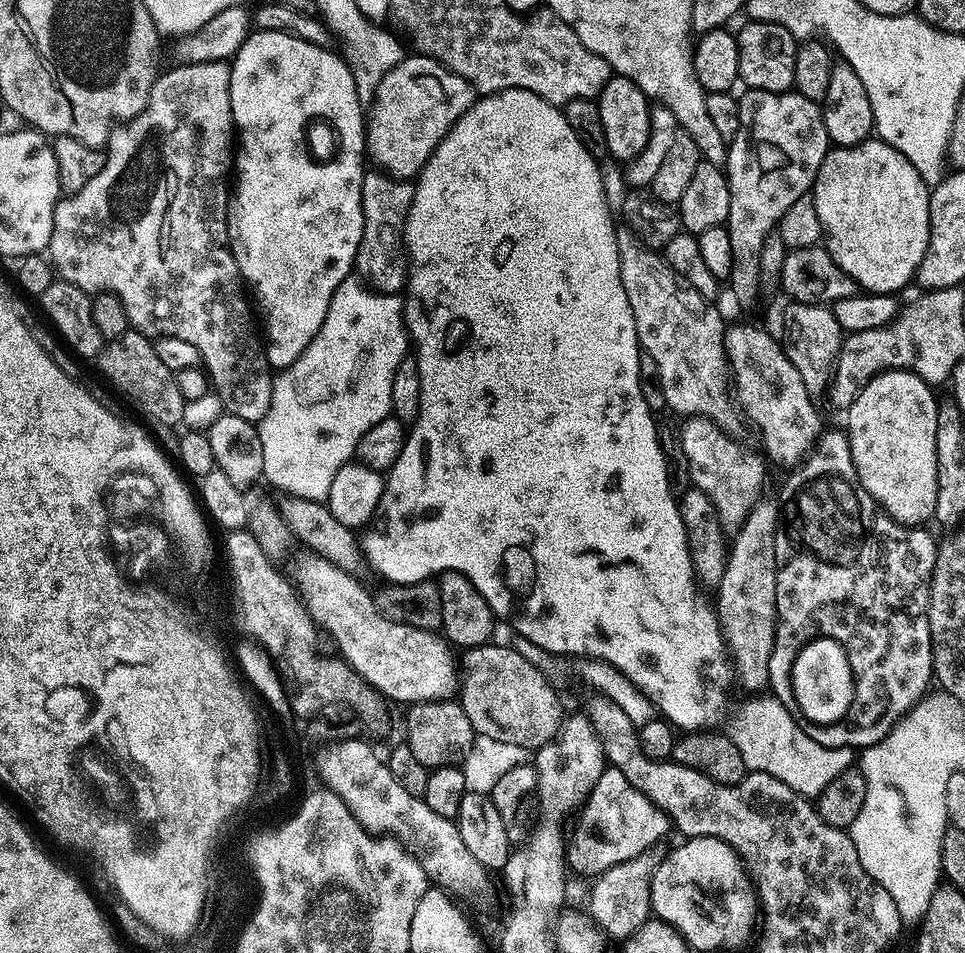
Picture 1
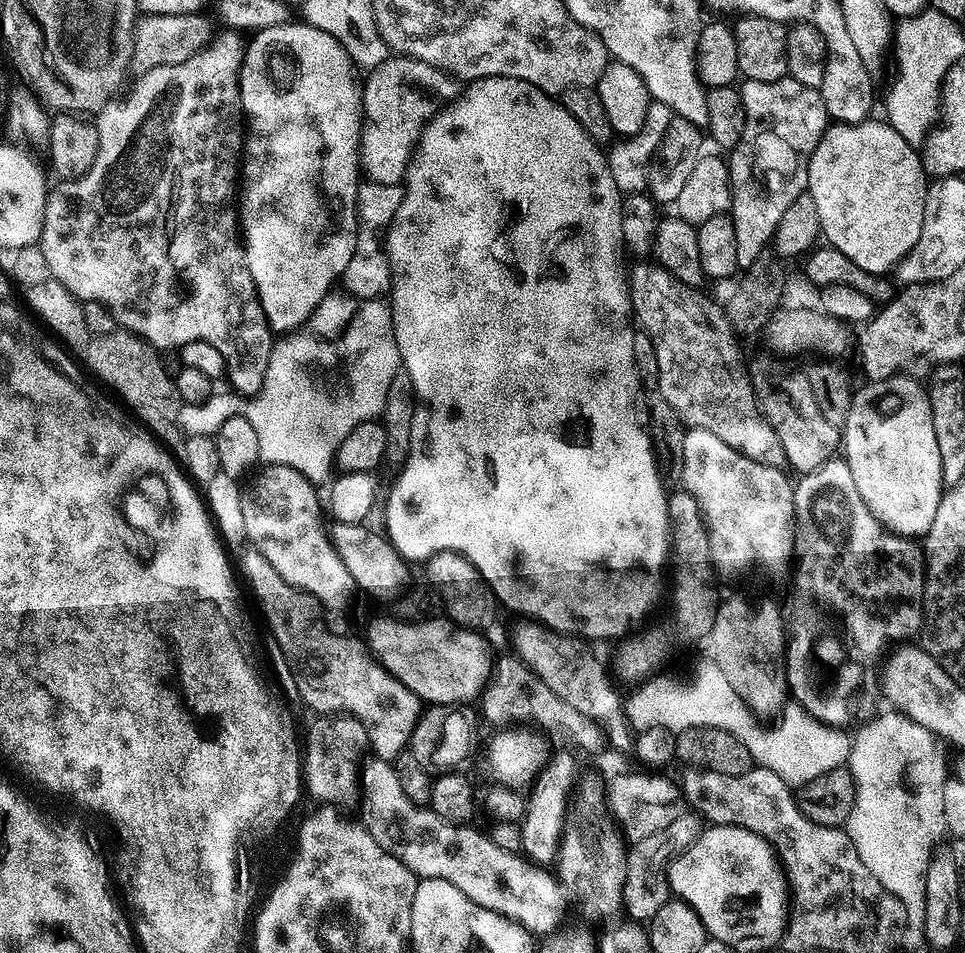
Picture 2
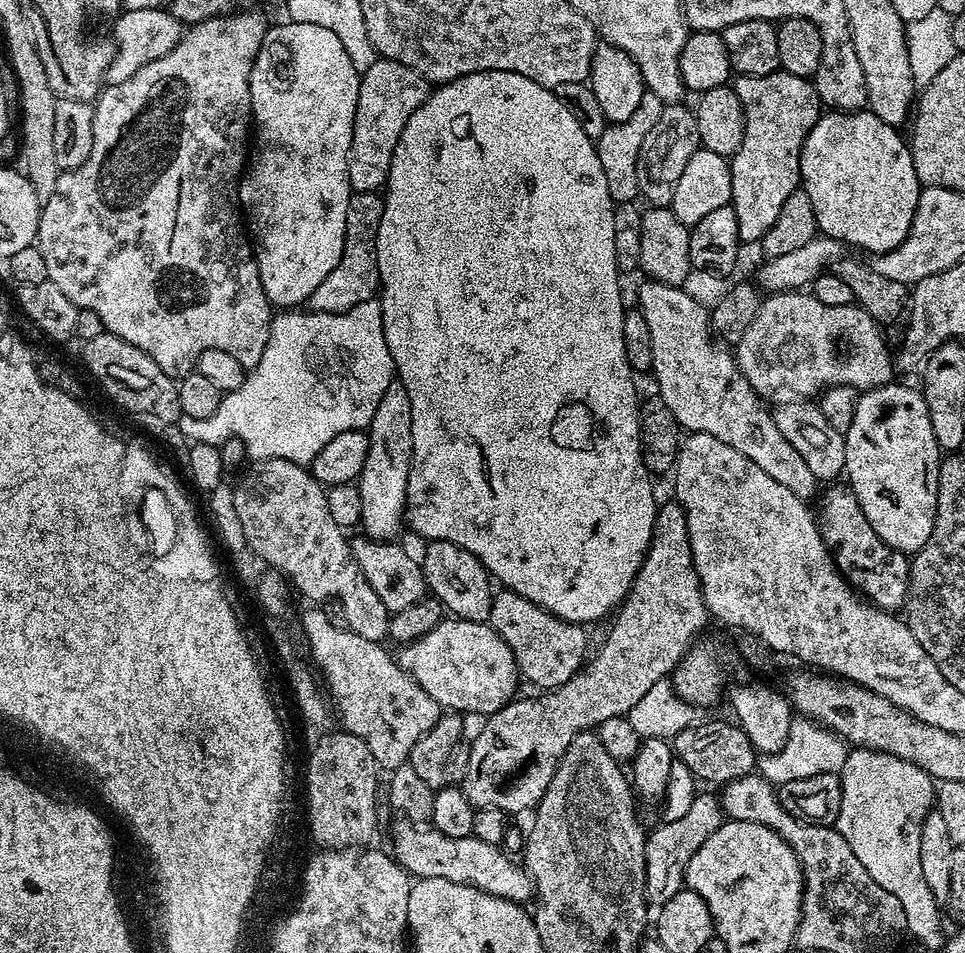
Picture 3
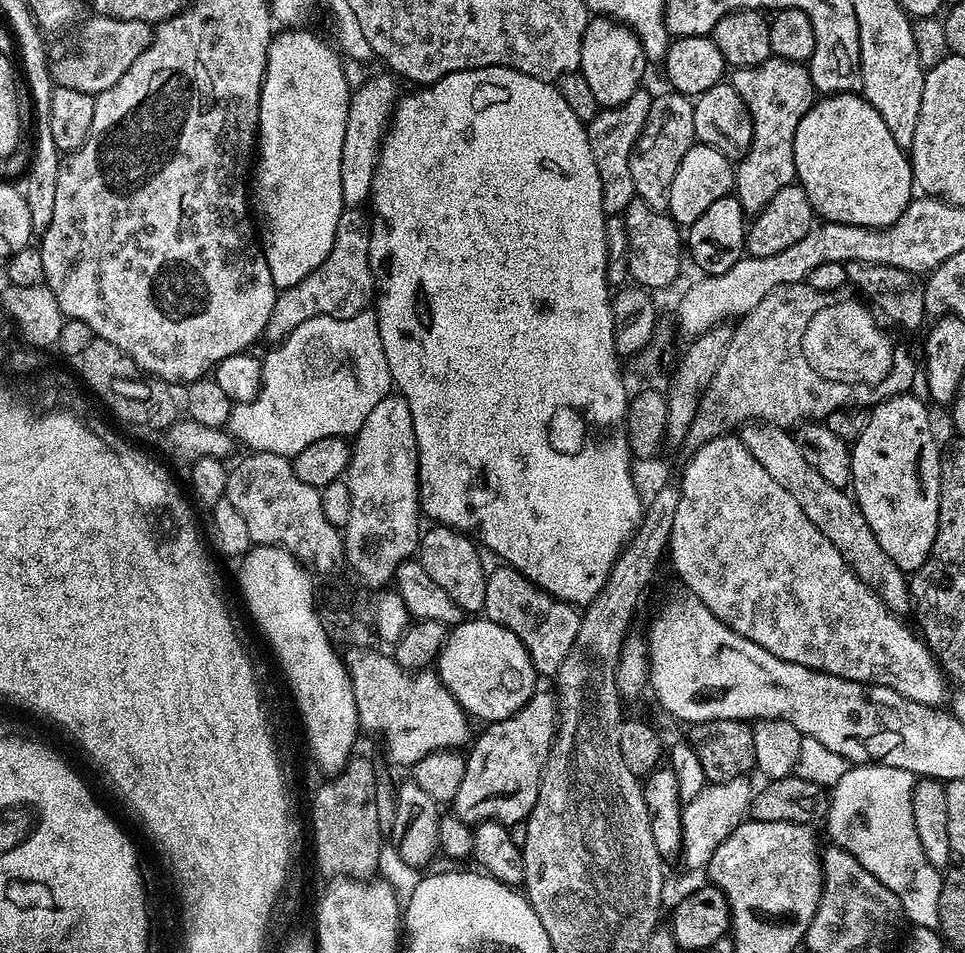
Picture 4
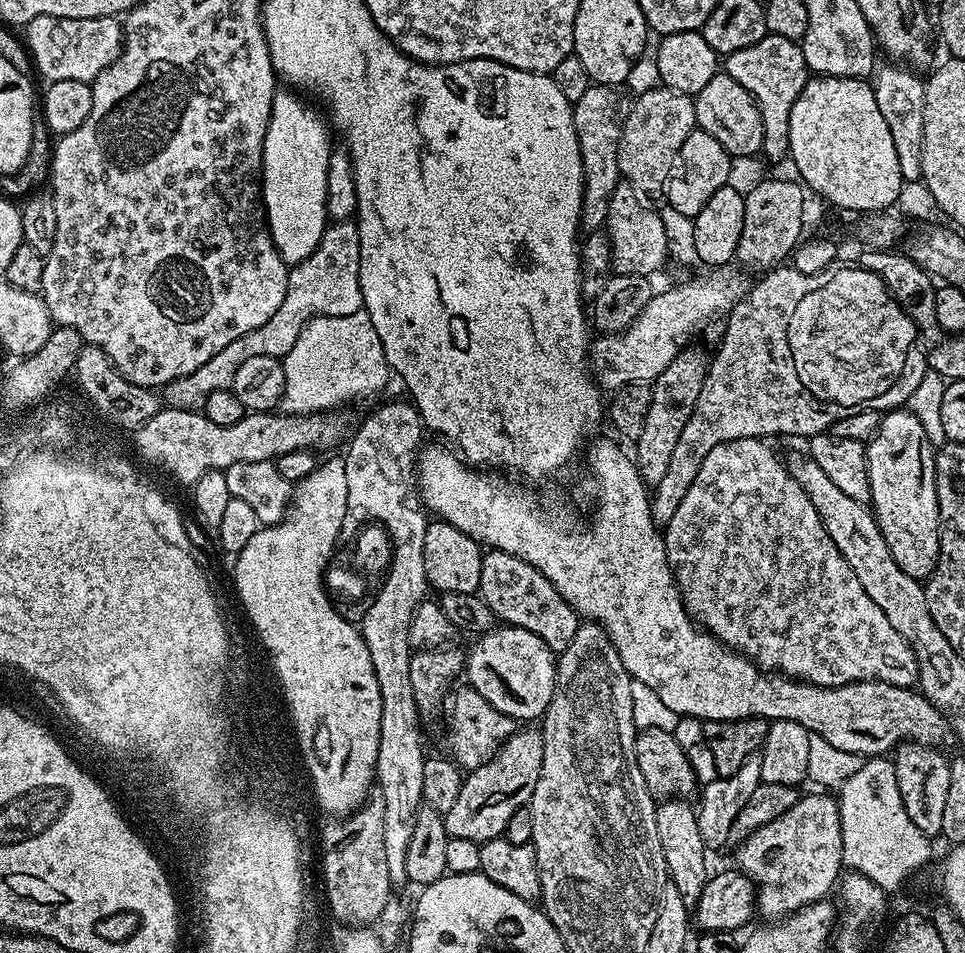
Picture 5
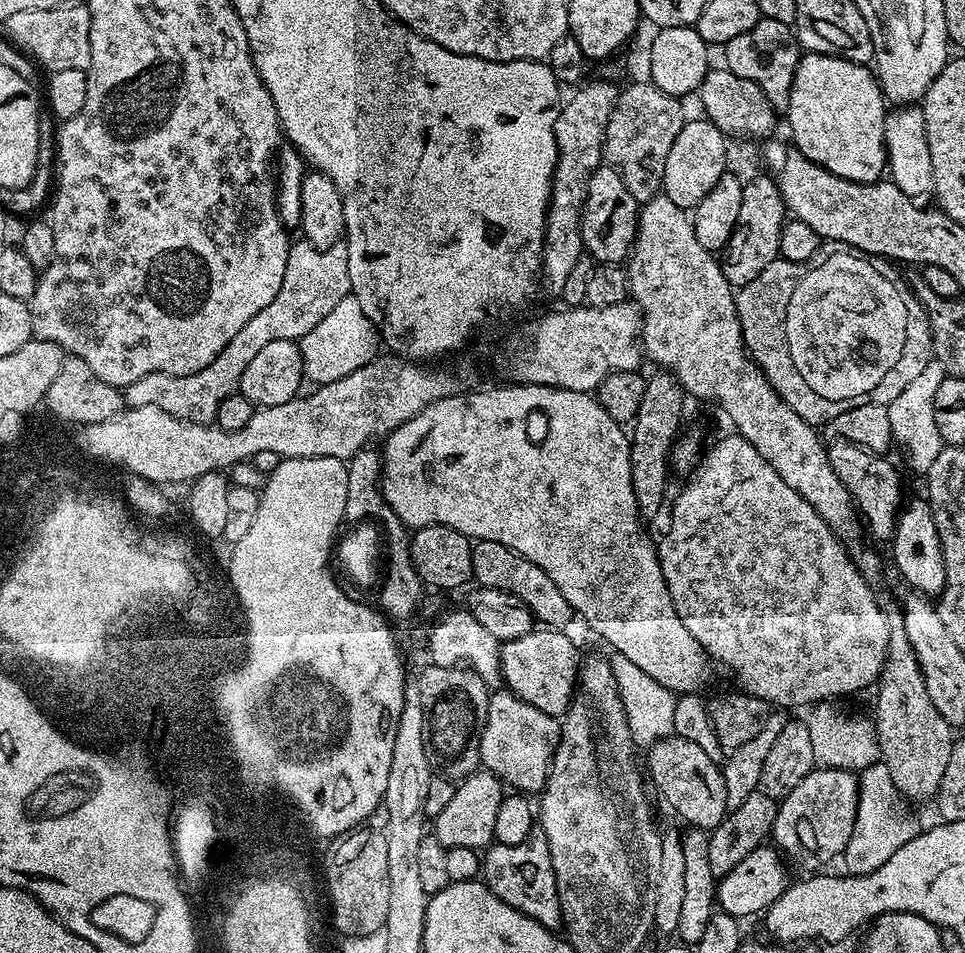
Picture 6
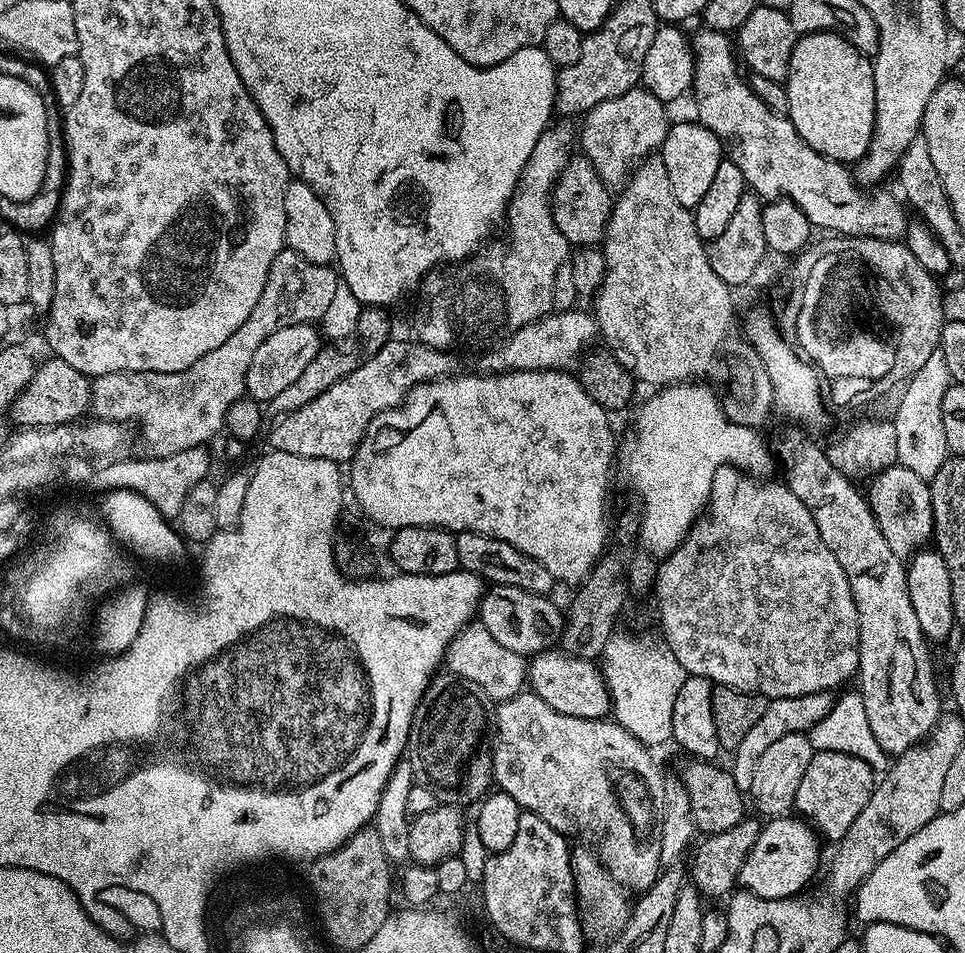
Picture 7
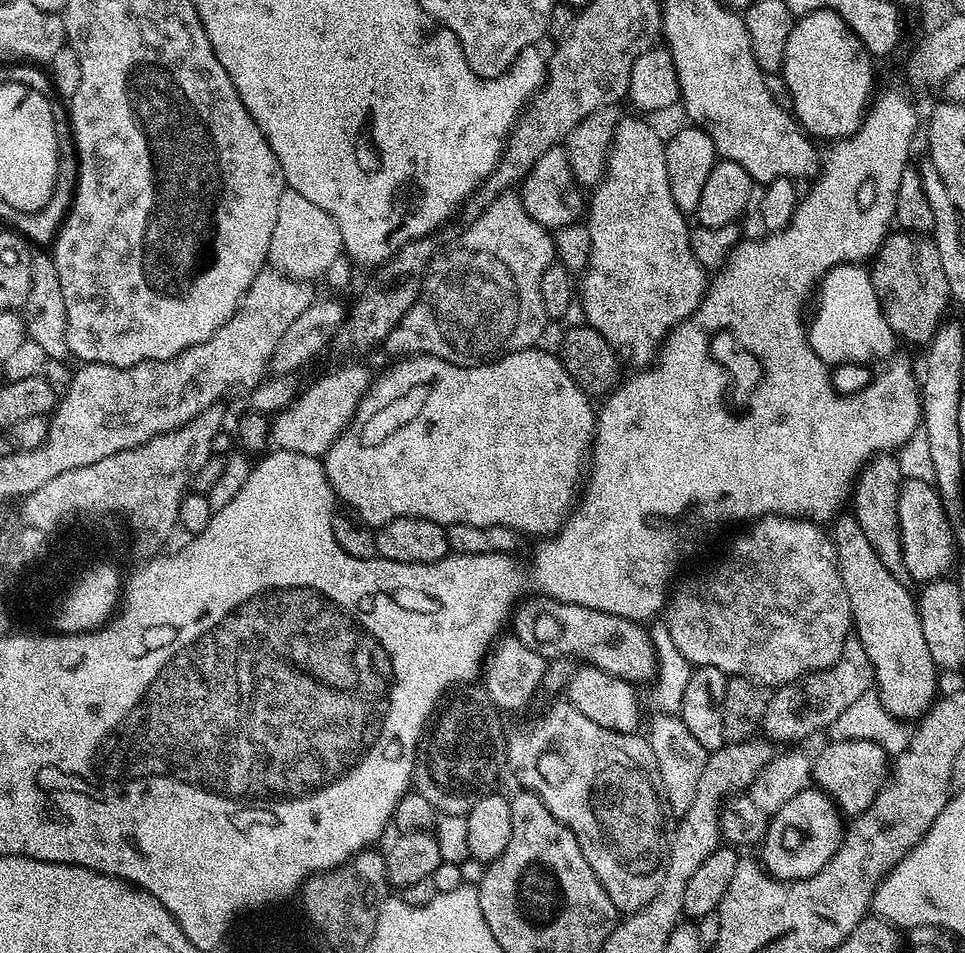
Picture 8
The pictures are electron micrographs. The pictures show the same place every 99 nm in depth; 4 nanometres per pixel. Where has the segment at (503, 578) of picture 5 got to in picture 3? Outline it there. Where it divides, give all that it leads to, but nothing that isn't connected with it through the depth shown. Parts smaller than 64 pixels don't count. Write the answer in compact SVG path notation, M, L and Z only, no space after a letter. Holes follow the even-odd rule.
M500 590L492 597L492 609L487 623L491 624L516 659L520 675L525 681L537 684L540 690L563 688L573 679L572 675L585 663L584 651L588 648L588 640L584 637L585 629L578 624L558 618L542 606L530 602L530 598L522 598L522 594Z

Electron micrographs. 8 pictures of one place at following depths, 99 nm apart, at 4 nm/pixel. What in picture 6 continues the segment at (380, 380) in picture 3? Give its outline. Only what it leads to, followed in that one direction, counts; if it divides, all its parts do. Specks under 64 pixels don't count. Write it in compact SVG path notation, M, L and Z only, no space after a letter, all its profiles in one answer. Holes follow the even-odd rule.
M351 294L342 298L342 302L338 302L338 306L334 306L334 310L330 310L330 314L326 314L326 318L322 318L318 326L314 326L314 330L307 332L298 343L304 363L305 381L313 380L316 386L338 382L338 378L354 374L354 370L366 366L378 355L376 327L370 318L366 318L366 314L362 314L362 306L358 306Z

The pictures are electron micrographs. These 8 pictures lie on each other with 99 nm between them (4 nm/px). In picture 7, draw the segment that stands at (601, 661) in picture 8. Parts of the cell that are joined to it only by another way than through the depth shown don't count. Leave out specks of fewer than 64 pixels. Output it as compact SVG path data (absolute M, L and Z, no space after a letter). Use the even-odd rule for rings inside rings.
M491 585L480 597L478 623L490 630L490 635L506 650L514 650L519 656L531 658L539 653L555 649L564 632L565 613L547 595L527 592L518 586Z

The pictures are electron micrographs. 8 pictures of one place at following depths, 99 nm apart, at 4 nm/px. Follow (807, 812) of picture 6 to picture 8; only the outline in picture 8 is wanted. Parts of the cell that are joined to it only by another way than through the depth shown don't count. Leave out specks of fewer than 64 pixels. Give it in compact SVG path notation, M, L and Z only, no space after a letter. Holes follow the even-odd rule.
M832 740L820 753L815 753L812 762L815 787L825 792L848 818L855 818L868 810L889 775L889 753L881 744L869 740Z

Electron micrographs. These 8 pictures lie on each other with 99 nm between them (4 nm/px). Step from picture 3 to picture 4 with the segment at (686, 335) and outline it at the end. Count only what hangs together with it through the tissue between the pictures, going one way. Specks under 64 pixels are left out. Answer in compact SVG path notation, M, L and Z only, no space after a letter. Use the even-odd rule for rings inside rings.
M748 422L739 429L738 439L762 462L762 470L782 486L782 490L787 490L802 506L802 514L830 538L830 542L842 554L842 558L850 565L852 573L858 577L867 588L879 596L880 601L887 606L890 611L897 614L904 614L910 608L910 580L899 566L892 561L890 554L878 546L878 538L874 538L874 530L862 518L862 510L856 504L855 499L845 489L838 486L830 486L810 462L806 462L806 457L802 455L802 450L798 450L798 442L791 431L777 428L774 424L763 422Z

